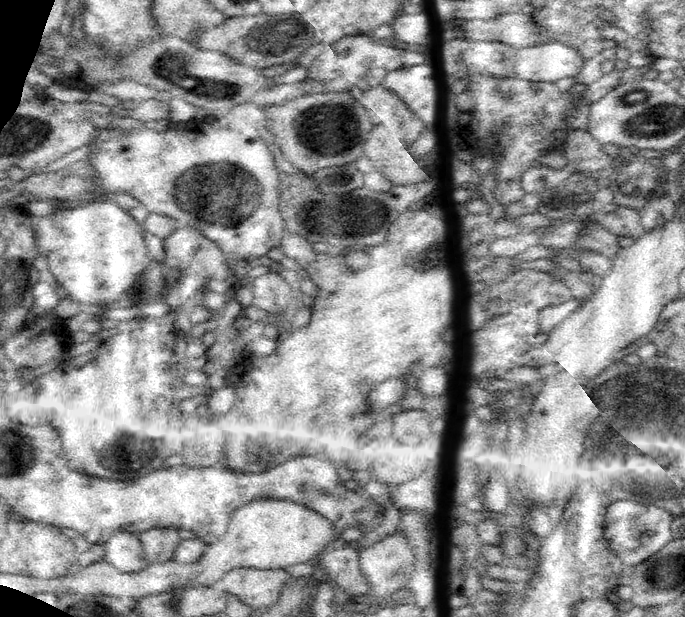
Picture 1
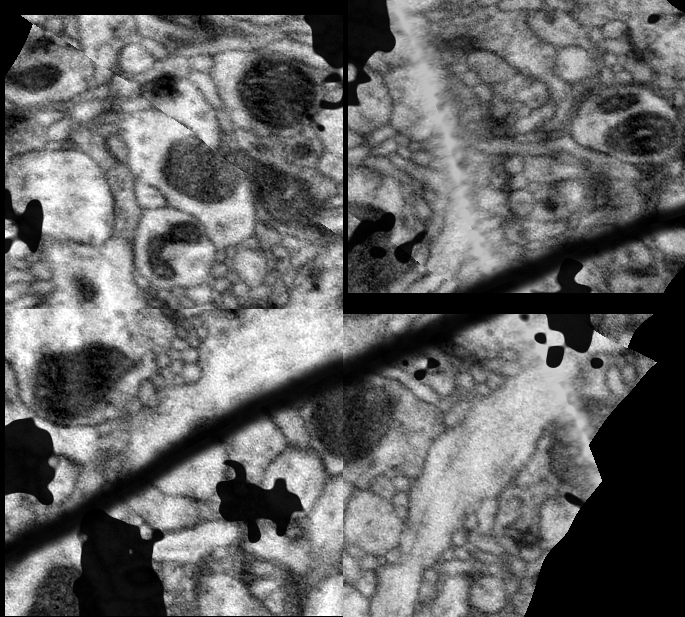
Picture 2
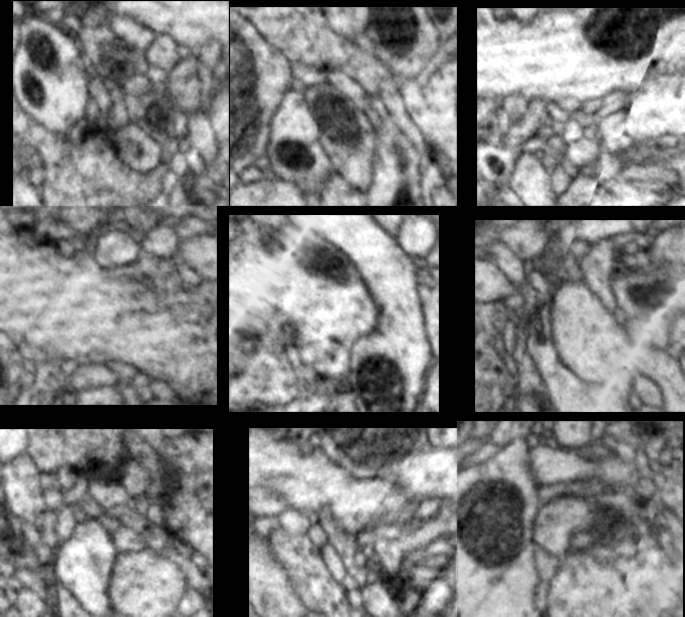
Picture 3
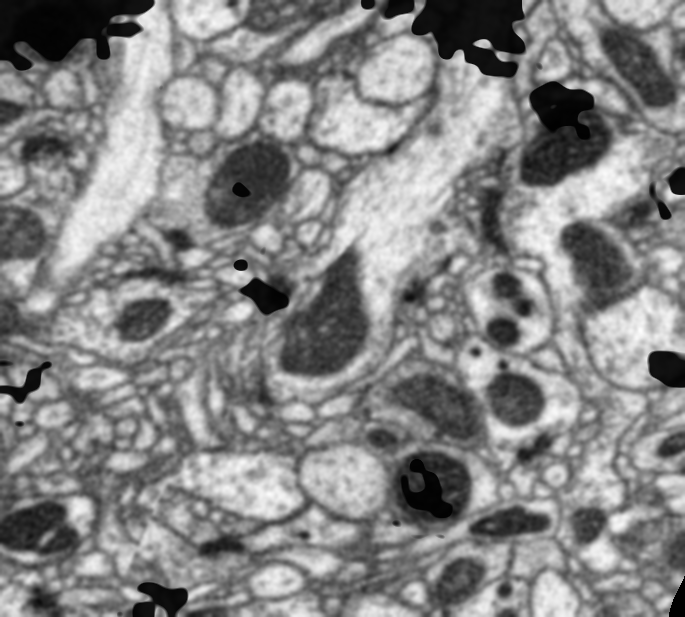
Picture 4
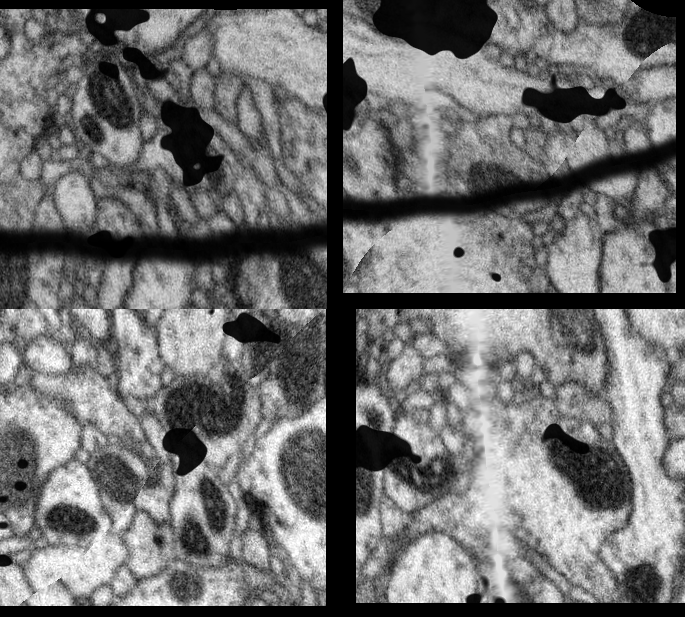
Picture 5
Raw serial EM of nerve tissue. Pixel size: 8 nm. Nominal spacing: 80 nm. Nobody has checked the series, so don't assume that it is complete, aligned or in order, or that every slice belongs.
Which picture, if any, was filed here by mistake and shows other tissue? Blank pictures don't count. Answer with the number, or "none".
none

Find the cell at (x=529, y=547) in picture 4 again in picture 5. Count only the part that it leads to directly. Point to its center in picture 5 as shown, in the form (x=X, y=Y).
(x=148, y=542)

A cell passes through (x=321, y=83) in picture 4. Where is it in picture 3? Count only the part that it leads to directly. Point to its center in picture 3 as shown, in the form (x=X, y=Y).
(x=387, y=371)

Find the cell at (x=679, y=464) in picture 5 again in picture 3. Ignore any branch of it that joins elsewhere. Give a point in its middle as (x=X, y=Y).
(x=417, y=235)

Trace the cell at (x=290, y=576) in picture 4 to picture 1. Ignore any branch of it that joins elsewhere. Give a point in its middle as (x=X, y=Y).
(x=411, y=28)

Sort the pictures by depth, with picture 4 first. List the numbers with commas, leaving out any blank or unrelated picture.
4, 2, 5, 1, 3

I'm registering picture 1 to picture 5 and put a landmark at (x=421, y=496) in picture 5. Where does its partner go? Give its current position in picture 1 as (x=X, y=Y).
(x=168, y=267)

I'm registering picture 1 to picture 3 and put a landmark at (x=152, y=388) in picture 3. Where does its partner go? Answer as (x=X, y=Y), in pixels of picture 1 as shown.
(x=270, y=343)

